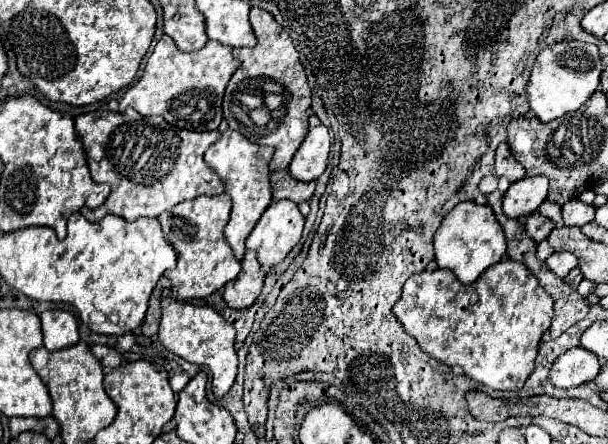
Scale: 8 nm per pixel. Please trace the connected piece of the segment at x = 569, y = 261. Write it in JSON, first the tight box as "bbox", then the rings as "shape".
{"bbox":[545,253,577,279],"shape":[[[553,253],[545,263],[557,277],[563,279],[573,267],[577,267],[577,257],[573,253]]]}

